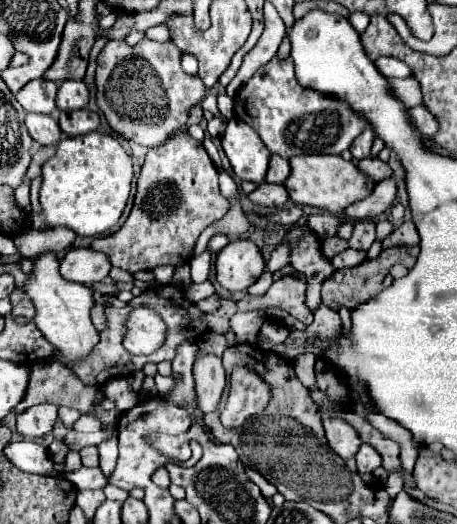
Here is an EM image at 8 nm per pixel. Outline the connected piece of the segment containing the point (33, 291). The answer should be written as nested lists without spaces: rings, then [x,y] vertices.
[[[46,252],[34,260],[34,276],[26,280],[24,292],[36,306],[36,326],[58,348],[60,362],[74,362],[90,354],[90,348],[98,344],[98,330],[90,320],[90,308],[94,306],[92,290],[84,284],[66,282],[58,274],[58,260],[52,252]]]

